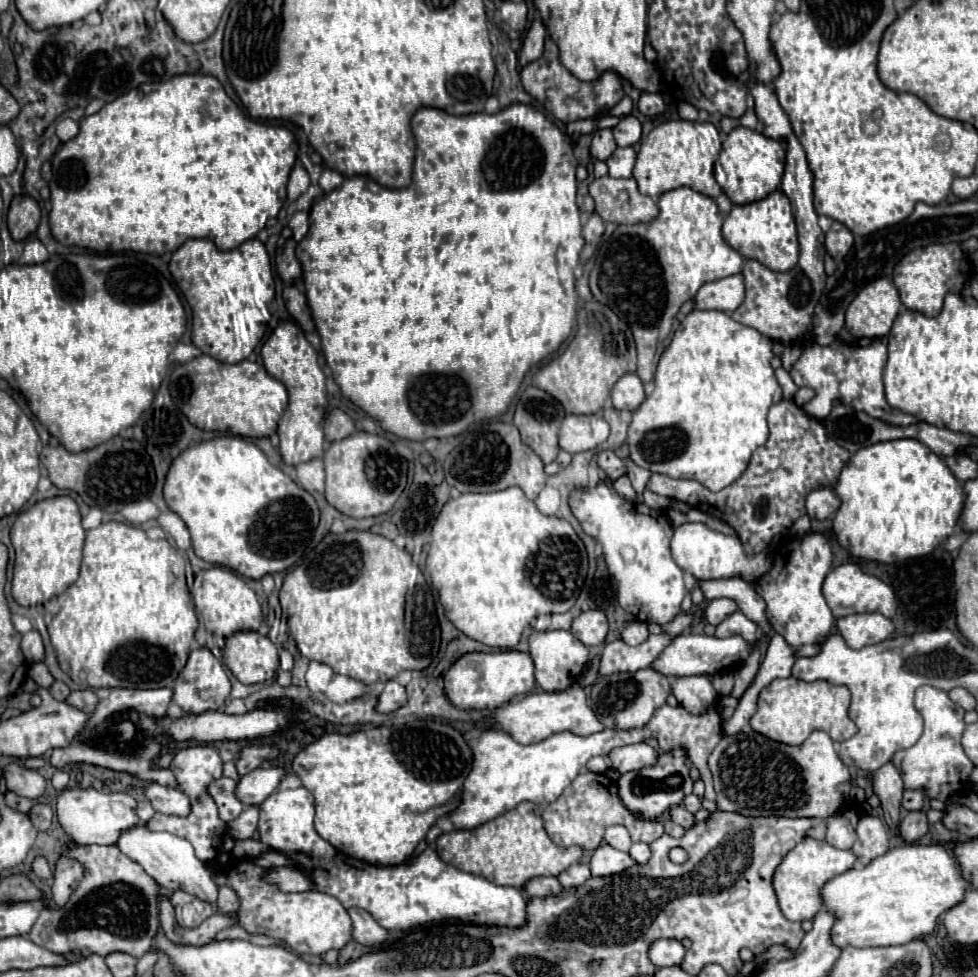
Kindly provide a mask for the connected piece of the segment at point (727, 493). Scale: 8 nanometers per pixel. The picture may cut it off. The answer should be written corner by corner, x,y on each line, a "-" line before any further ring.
779,401
769,409
769,439
763,447
755,449
745,473
729,487
713,493
693,479
671,479
667,475
653,473
647,481
647,489
683,501
703,513
719,517
735,529
745,555
761,553
775,533
791,527
795,519
805,515
805,497
819,485
835,485
841,469
847,465
851,453
841,449
827,437
825,425
811,419
793,401

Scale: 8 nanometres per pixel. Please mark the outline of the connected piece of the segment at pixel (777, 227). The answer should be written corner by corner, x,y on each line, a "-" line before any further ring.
781,189
773,191
769,197
761,201
749,205
733,205
731,213
723,223
723,237
743,257
757,259
771,271
789,271
797,265
799,243
797,243
795,219
793,219
791,203

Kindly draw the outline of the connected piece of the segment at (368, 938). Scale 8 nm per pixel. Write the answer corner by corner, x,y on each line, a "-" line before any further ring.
349,909
353,921
353,939
365,947
377,947
389,939
389,931
377,925
377,921
363,909

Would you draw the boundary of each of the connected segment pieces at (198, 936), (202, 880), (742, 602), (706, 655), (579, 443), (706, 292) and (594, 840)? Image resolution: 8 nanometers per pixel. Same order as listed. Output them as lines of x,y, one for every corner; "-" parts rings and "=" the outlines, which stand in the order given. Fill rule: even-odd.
161,897
161,903
159,903
159,911
161,911
161,927
163,927
163,933
169,941
173,941
175,945
193,945
193,947
201,947
201,945
207,945
211,941
215,941
215,935
225,929
225,927
231,927
235,921
229,919
227,915
211,915
209,919
205,919
199,927
195,929
181,929
177,923
175,923
175,911
173,911
173,905
169,903
169,899
=
135,827
127,833
121,835
117,847
131,857
133,861
137,861
147,875
151,875
161,887
165,889
183,889
203,901
207,901
209,905
213,905
217,909
217,883
213,881
213,873
211,869
199,861
193,853
193,847
187,839
175,837
171,833
153,833
147,827
=
729,577
729,579
707,579
707,581
697,581
701,587
705,599
717,599
717,597
727,597
737,603
737,607
757,625
765,627
767,617
765,617
765,601
755,593
753,585
749,585
743,579
=
683,633
673,639
673,643
659,655
659,659
653,663
653,669
657,669
663,675
713,675
729,665
739,665
745,661
755,649
755,643
745,641
739,635
719,639
719,637
707,637
707,635
695,635
695,633
=
567,415
559,431
559,447
581,453
599,447
609,437
609,423
601,415
=
731,275
719,281
705,283
697,295
693,297
695,309
715,309
715,311
725,311
733,313
745,297
745,287
743,287
743,277
=
581,773
577,775
571,785
565,787
565,791
561,793
561,797
547,805
543,811
543,825
547,835
551,837
553,843
569,847
569,845
579,845
583,849
593,851
595,847
599,847
605,827
609,825
625,825
631,833
633,841
643,841
643,843
653,843
655,839
659,839
663,835
661,823
659,821
639,821
631,815
629,809
625,809
625,805
621,805
619,793
617,793
617,783
607,777
607,775
597,775
597,773

